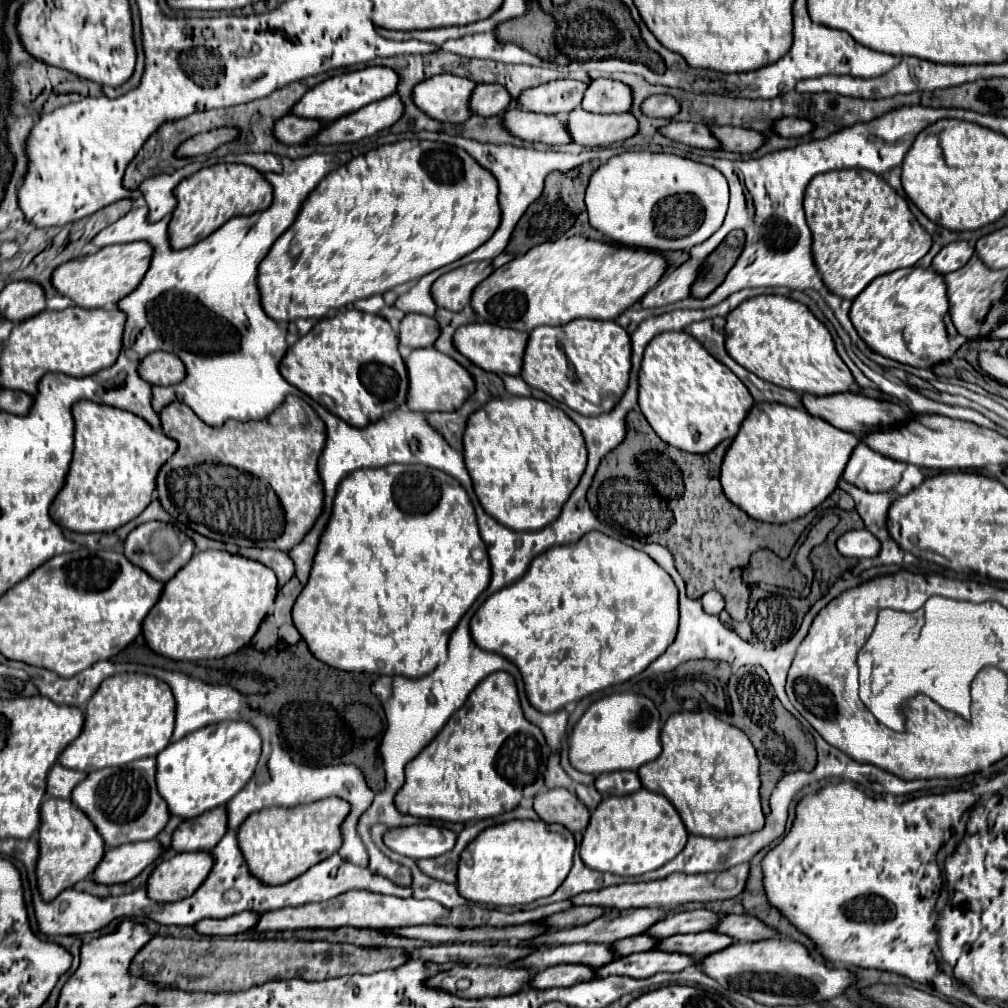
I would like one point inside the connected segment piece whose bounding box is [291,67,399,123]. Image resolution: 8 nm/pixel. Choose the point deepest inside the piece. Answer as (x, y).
(340, 95)

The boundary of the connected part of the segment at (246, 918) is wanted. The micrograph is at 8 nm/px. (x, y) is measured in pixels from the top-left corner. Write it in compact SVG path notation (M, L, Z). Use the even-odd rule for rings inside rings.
M243 911L239 915L231 915L225 919L203 919L195 923L193 929L201 935L237 935L253 929L257 921L259 921L257 913Z

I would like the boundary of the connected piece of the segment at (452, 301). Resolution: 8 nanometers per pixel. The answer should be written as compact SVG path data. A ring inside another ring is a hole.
M489 261L469 263L465 267L457 267L453 271L443 273L433 285L431 295L435 299L435 305L445 307L449 311L461 311L469 299L471 291L493 271L493 265Z

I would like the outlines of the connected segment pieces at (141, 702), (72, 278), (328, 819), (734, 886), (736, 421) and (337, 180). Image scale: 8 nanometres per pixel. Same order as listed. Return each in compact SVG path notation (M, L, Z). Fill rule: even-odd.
M121 673L107 677L95 695L87 701L85 723L81 735L67 745L59 763L77 771L97 771L103 767L119 767L143 757L161 753L173 735L175 727L175 699L167 683L145 673Z
M145 241L107 245L107 247L101 247L93 255L81 255L79 259L61 263L51 273L51 283L57 293L61 293L63 297L69 297L79 307L85 307L85 309L105 307L109 303L117 303L139 285L139 281L143 279L149 267L151 253L153 249Z
M327 797L291 809L285 807L261 809L251 813L241 823L237 831L237 843L247 867L259 881L267 885L281 885L305 873L309 867L327 859L341 847L339 827L347 813L349 803L339 797Z
M743 863L743 865L737 865L723 873L669 875L667 879L657 879L657 881L647 881L647 883L623 883L623 885L613 885L613 887L605 887L599 891L575 895L575 897L571 897L571 903L573 905L597 905L603 909L631 909L631 907L655 907L655 905L677 907L683 903L707 903L717 901L717 899L731 899L743 891L747 873L749 873L749 865Z
M685 331L659 333L645 349L639 369L637 403L653 431L687 453L707 453L723 439L733 439L753 407L747 387L723 363L717 363Z
M397 141L391 145L383 145L379 149L367 151L365 155L359 155L359 157L351 159L349 163L345 163L343 167L331 171L315 187L315 191L311 191L311 195L303 201L299 217L295 217L295 223L291 225L291 229L285 231L275 241L271 251L265 255L263 263L259 263L261 307L273 321L289 323L289 321L295 321L299 317L321 319L331 309L339 309L339 307L345 307L349 303L355 303L357 299L367 299L371 295L385 293L385 291L393 289L395 285L419 279L419 277L427 275L429 271L435 271L443 265L449 265L449 263L461 259L463 255L471 253L473 249L477 249L481 243L485 243L495 233L495 229L499 227L499 217L501 217L497 195L499 195L497 179L487 169L479 167L479 163L475 163L475 159L471 159L471 155L467 155L459 147L451 147L445 143L433 143L433 141Z

